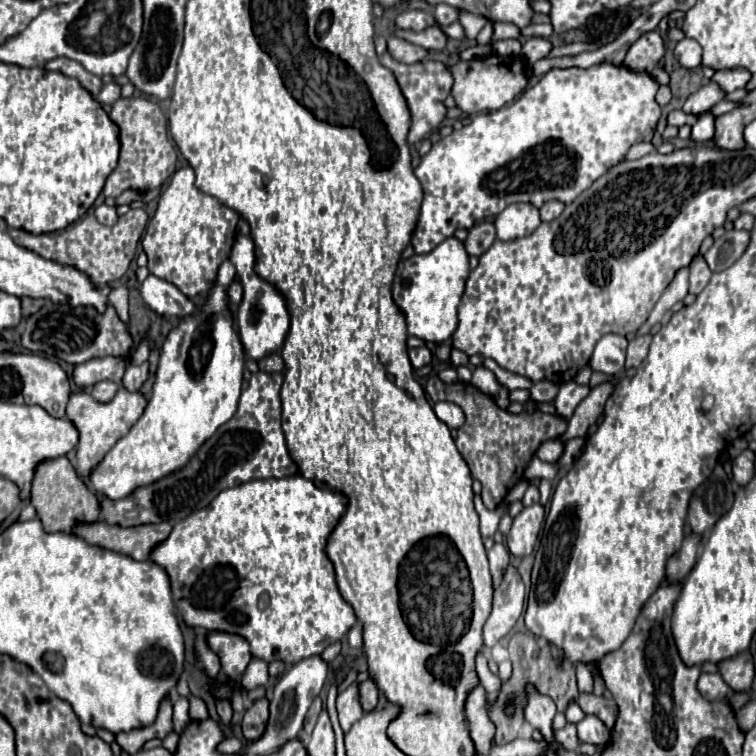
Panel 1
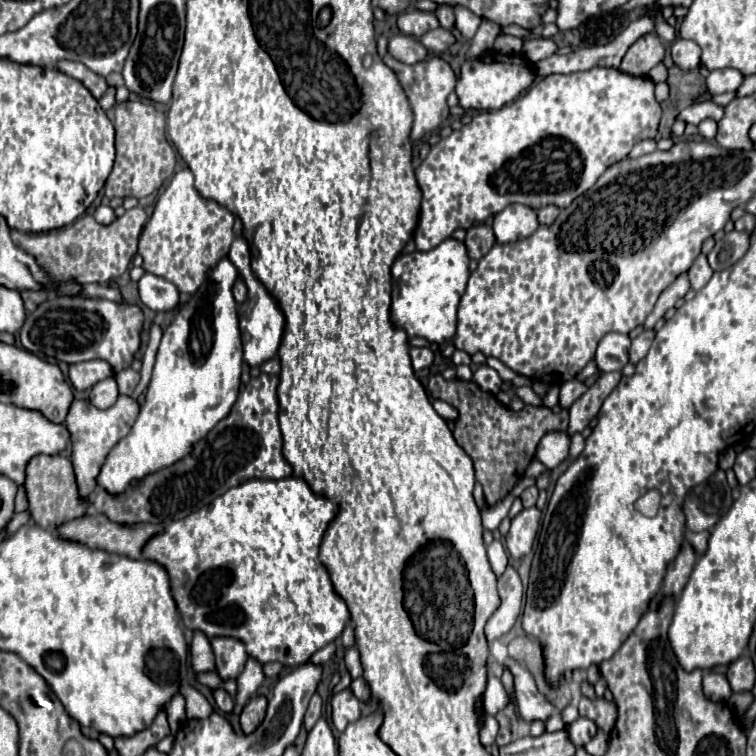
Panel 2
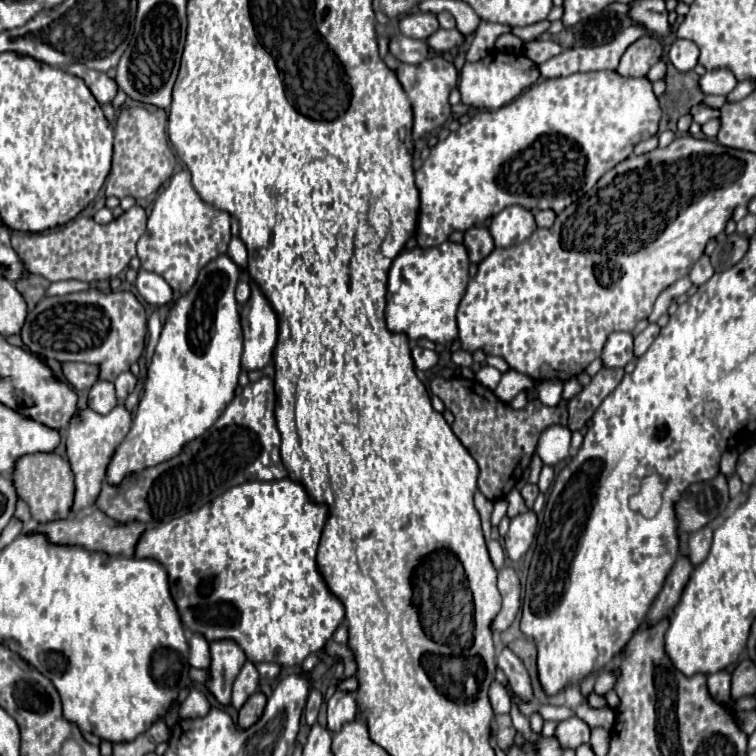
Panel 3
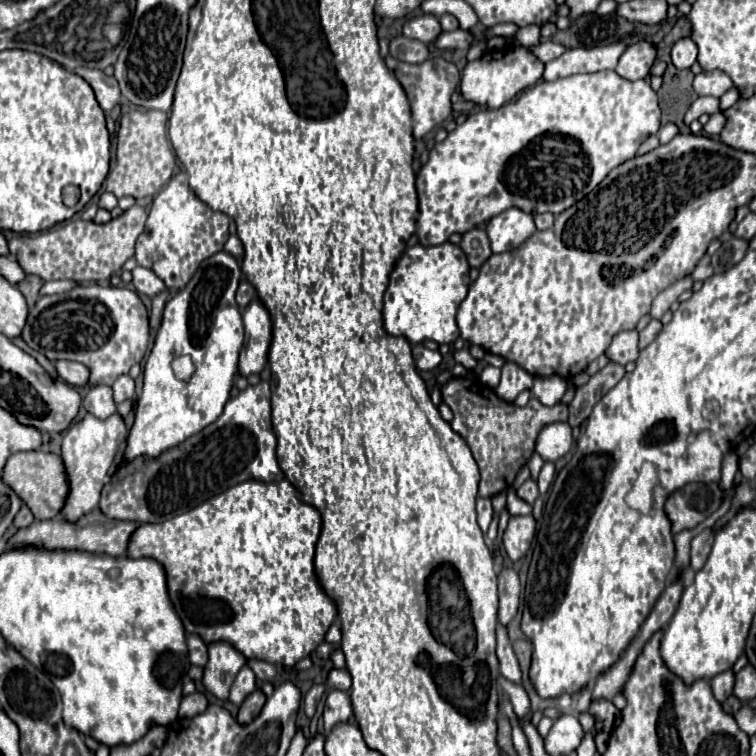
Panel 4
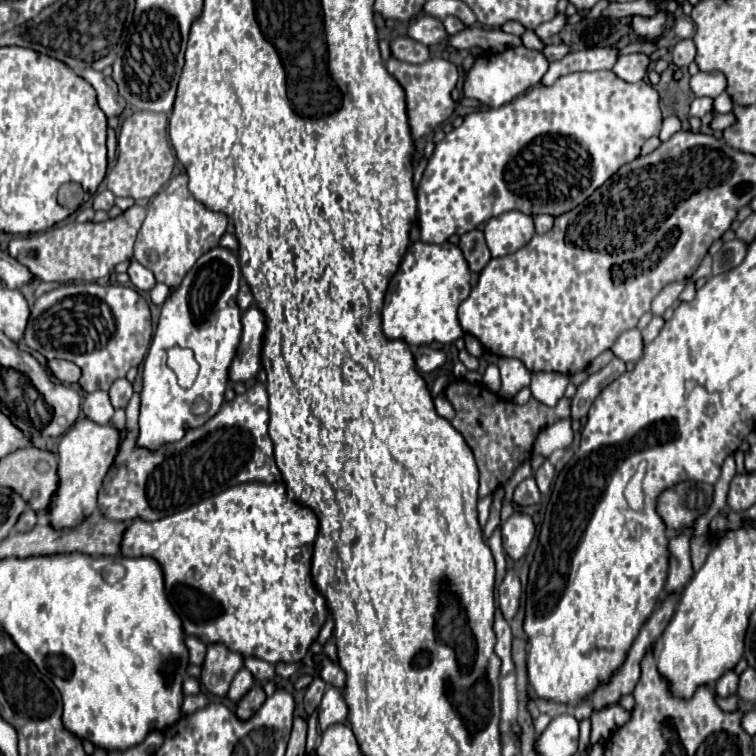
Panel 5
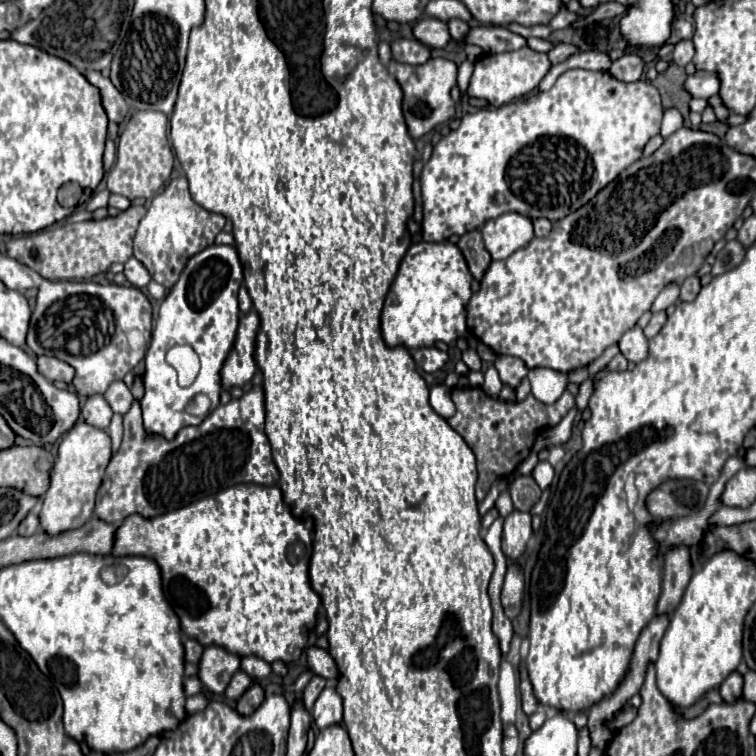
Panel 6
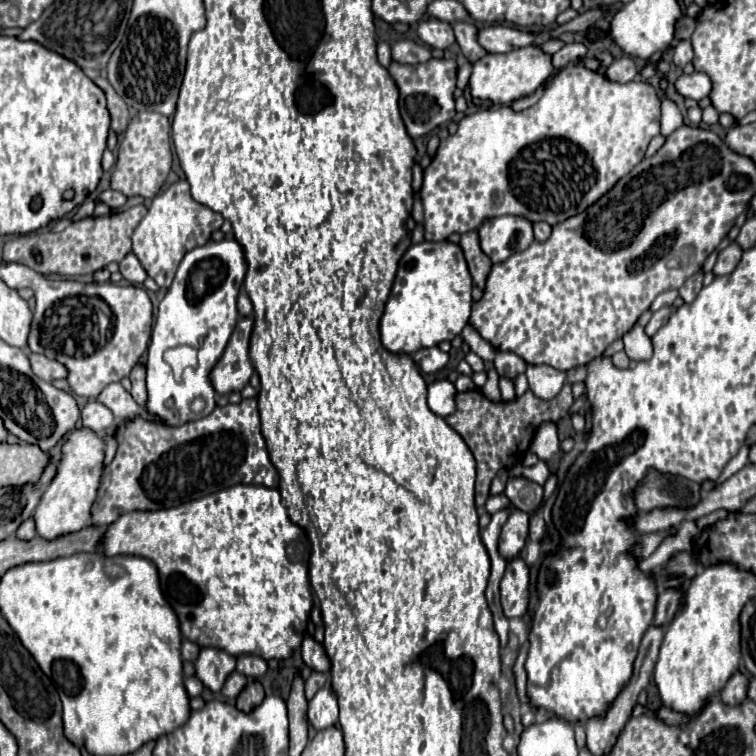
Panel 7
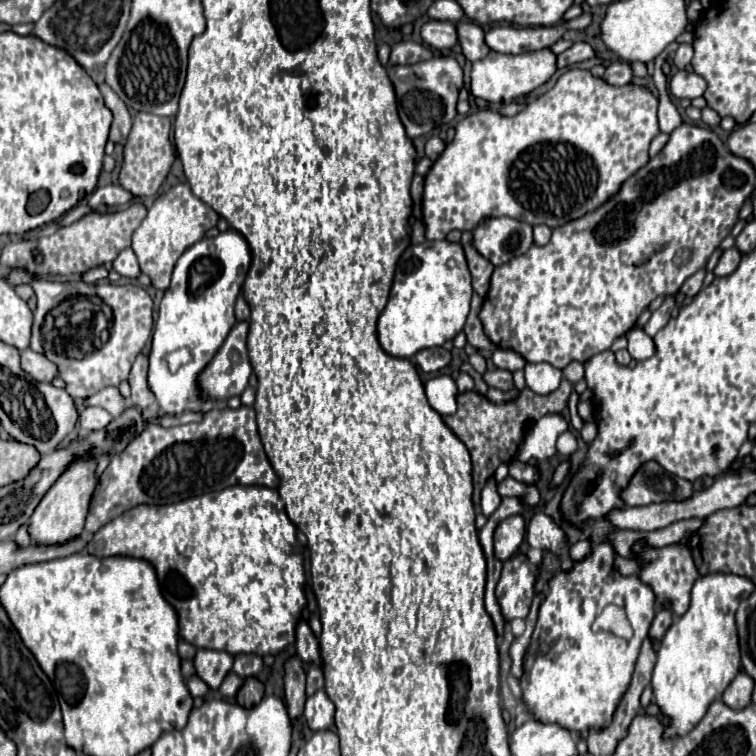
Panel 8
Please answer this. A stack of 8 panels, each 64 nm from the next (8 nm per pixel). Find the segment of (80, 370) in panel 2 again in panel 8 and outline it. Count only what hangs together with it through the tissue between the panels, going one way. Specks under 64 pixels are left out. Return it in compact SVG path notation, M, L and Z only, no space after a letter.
M30 348L20 352L20 366L36 382L52 382L56 378L56 366L44 354L38 354Z

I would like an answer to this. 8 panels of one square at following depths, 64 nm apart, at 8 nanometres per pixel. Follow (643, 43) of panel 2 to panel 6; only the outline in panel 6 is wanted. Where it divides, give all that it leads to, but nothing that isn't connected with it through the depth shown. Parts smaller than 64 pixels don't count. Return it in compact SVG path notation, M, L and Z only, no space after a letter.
M624 54L616 62L612 62L612 66L608 68L608 72L620 82L636 82L636 80L640 80L642 70L644 70L644 62L636 54Z

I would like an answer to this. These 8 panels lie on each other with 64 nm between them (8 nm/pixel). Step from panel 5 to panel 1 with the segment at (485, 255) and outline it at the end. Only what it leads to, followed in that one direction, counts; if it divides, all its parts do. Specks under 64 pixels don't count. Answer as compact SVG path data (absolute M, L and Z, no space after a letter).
M478 222L468 230L468 238L464 240L466 252L470 256L482 256L492 242L496 240L496 228L492 222Z

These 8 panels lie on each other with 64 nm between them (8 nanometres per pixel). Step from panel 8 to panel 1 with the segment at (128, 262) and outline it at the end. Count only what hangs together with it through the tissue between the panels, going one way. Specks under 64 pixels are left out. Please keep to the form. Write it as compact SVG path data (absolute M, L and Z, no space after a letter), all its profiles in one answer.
M148 276L142 284L140 284L140 294L142 300L158 314L162 316L188 316L188 312L194 312L194 304L170 282L156 278L156 276Z

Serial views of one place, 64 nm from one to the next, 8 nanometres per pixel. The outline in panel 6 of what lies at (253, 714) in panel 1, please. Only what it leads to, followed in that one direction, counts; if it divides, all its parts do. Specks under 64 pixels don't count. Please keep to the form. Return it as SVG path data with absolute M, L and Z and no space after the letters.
M254 682L254 684L238 698L236 710L238 710L242 716L248 716L248 714L252 714L262 702L264 702L264 690L262 690L260 684Z

